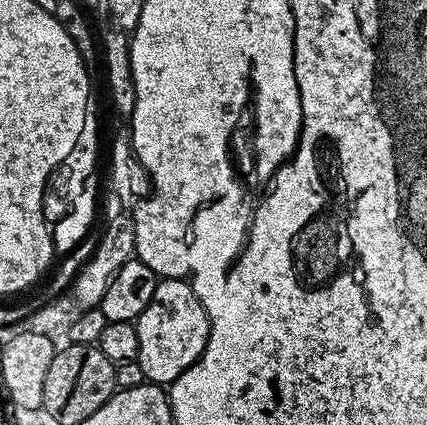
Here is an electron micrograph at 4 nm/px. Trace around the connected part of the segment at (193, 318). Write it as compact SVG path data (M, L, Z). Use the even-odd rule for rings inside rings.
M163 278L156 283L149 306L145 306L134 326L144 377L152 384L170 386L190 364L199 361L211 332L211 317L186 279Z

